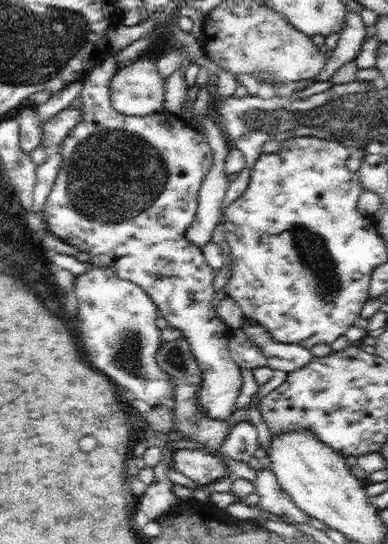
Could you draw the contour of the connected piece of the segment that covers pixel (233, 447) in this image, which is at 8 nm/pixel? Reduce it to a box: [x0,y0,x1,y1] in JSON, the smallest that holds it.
[222,420,260,462]

